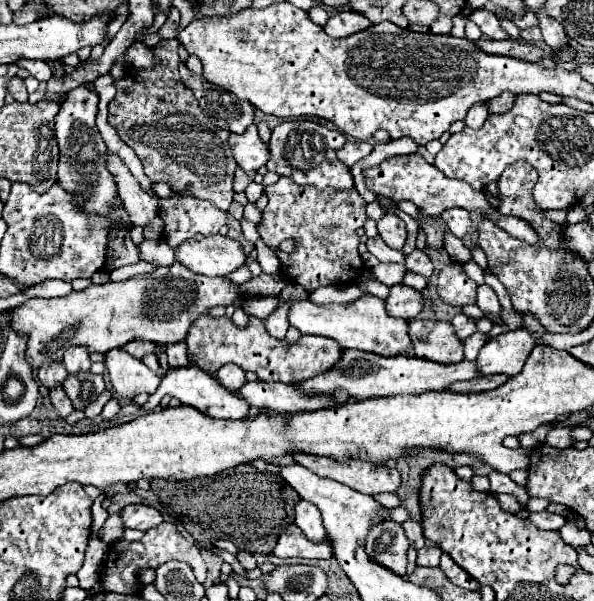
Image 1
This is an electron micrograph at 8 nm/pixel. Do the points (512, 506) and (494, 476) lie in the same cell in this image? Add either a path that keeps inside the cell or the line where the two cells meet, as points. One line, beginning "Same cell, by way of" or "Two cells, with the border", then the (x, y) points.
Two cells, with the border (494, 494), (509, 494), (512, 495), (515, 499), (518, 499), (519, 501)

